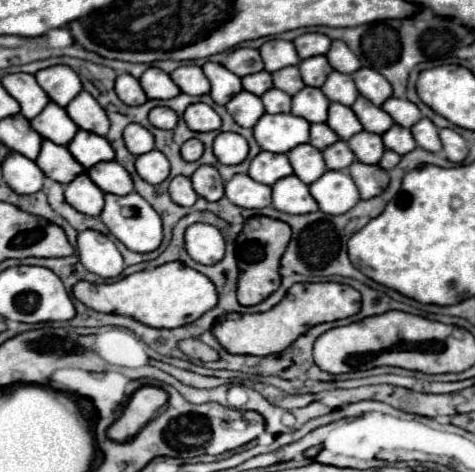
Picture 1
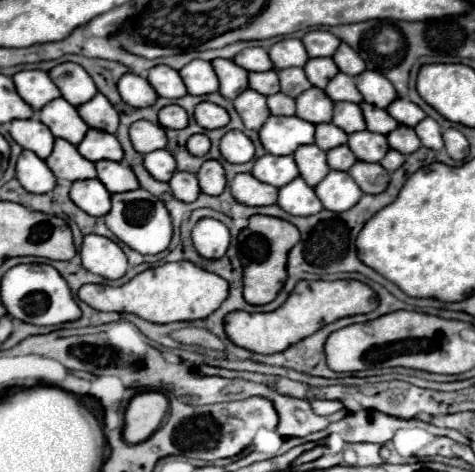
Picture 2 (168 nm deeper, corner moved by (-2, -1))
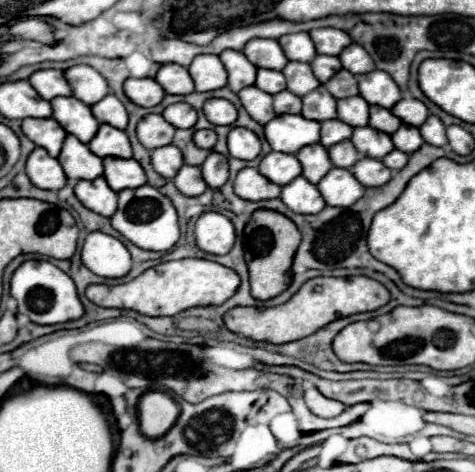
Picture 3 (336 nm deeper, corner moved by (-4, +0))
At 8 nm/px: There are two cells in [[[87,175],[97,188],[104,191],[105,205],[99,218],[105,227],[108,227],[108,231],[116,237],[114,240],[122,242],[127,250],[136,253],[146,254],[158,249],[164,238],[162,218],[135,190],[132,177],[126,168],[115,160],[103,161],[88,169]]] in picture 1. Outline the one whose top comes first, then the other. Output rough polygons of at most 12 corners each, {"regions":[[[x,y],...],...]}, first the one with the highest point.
{"regions":[[[118,161],[96,163],[87,170],[97,188],[123,196],[135,190]],[[136,190],[105,193],[99,218],[129,251],[155,251],[162,218]]]}

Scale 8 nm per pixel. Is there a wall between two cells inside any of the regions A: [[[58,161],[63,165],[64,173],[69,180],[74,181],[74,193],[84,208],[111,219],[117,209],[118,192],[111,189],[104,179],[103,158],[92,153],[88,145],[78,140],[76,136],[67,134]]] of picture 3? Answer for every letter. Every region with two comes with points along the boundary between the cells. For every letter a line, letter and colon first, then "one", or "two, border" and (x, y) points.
A: two, border (102, 176), (92, 179), (79, 179), (74, 182)

